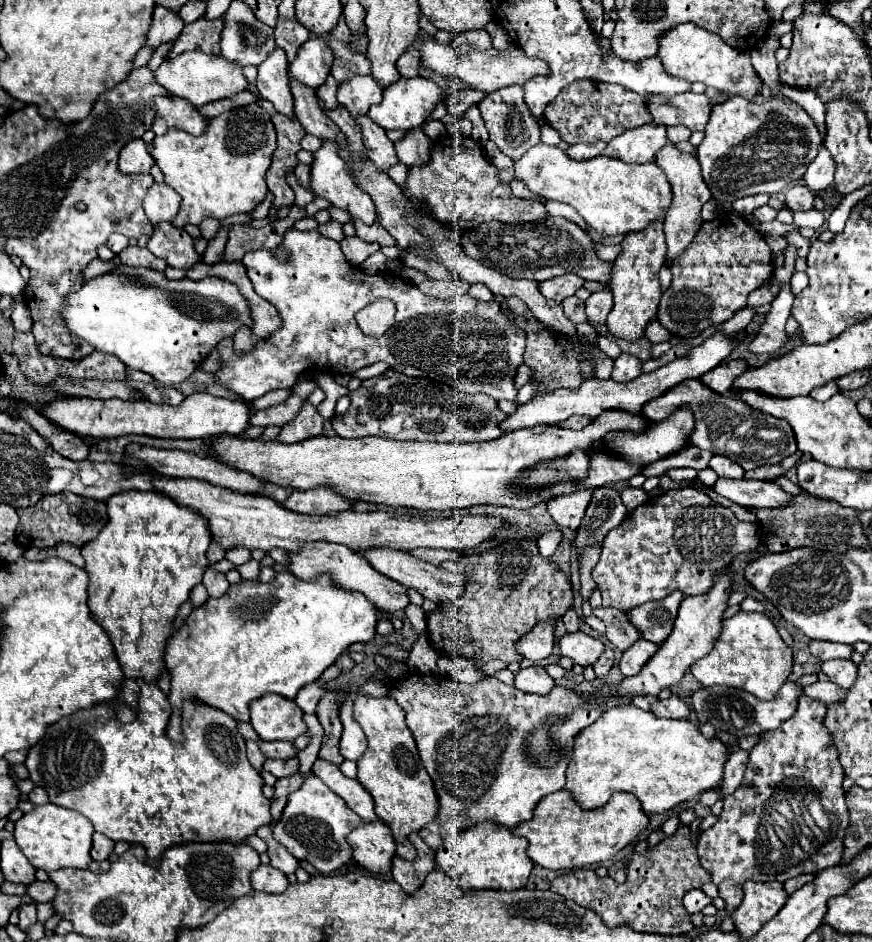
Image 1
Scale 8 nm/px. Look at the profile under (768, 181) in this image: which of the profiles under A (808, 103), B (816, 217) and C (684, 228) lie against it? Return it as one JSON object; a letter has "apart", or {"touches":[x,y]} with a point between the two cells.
{"A":{"touches":[809,116]},"B":"apart","C":{"touches":[702,178]}}

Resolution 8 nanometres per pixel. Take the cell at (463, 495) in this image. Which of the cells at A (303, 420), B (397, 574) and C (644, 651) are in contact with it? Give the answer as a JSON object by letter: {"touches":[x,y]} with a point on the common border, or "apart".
{"A":{"touches":[297,441]},"B":"apart","C":"apart"}

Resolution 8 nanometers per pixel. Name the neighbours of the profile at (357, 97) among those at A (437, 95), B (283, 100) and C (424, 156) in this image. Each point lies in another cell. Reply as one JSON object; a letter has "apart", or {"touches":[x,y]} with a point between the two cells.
{"A":{"touches":[376,103]},"B":"apart","C":"apart"}

